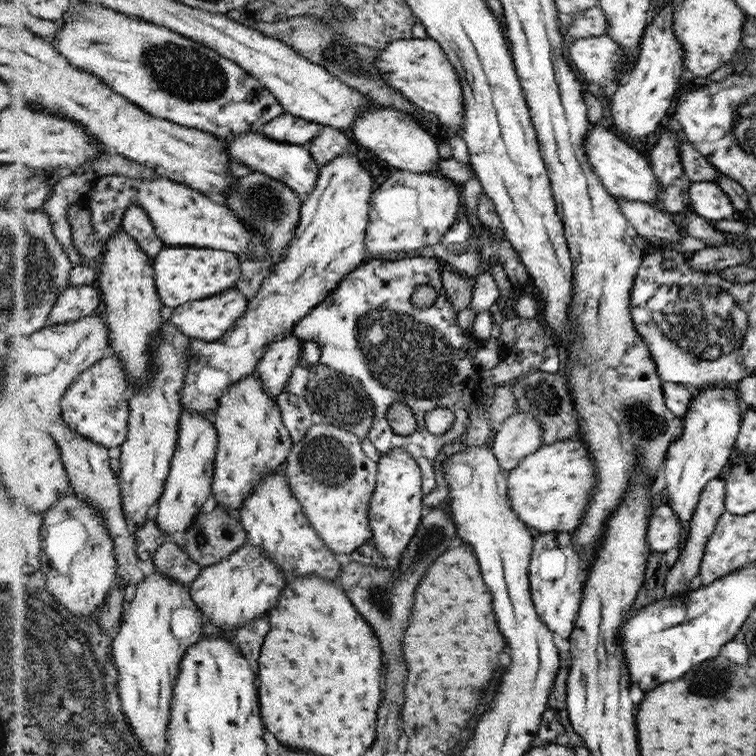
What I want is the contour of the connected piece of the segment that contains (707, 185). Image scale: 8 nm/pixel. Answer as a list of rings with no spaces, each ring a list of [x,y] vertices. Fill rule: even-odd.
[[[691,182],[689,190],[690,204],[701,218],[712,222],[732,218],[736,210],[729,196],[715,182]]]

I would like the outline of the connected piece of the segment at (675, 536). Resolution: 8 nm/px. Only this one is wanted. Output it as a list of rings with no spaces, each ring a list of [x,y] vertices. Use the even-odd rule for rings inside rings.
[[[666,504],[655,508],[649,518],[646,542],[649,543],[651,552],[668,552],[676,549],[682,538],[678,514],[674,514],[674,510]]]

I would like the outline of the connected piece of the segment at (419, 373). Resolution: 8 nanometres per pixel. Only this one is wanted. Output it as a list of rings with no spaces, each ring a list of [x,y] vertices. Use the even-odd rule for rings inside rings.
[[[414,256],[398,260],[368,259],[362,262],[356,270],[352,270],[344,280],[340,282],[339,288],[316,308],[310,310],[304,318],[300,318],[294,324],[293,334],[302,342],[318,342],[321,346],[321,356],[319,364],[326,365],[331,369],[342,372],[342,374],[354,378],[358,383],[362,383],[362,389],[366,390],[373,404],[376,405],[376,414],[369,439],[382,455],[388,450],[402,448],[406,450],[412,458],[416,458],[418,466],[422,470],[422,490],[425,494],[430,494],[436,487],[434,474],[434,461],[436,454],[446,445],[459,438],[465,431],[469,423],[470,404],[472,402],[482,402],[484,393],[480,394],[478,386],[478,372],[474,368],[474,353],[484,345],[484,340],[472,340],[470,334],[470,356],[468,356],[468,336],[462,334],[462,330],[456,330],[456,310],[449,302],[448,292],[442,284],[443,265],[436,257]],[[430,284],[432,288],[438,290],[436,304],[430,306],[428,310],[418,310],[412,306],[410,298],[416,292],[418,286]],[[400,402],[412,408],[418,426],[414,436],[404,437],[395,434],[386,420],[386,411],[390,405]],[[434,408],[448,408],[454,413],[454,423],[449,436],[437,437],[426,430],[424,417],[427,412]]]

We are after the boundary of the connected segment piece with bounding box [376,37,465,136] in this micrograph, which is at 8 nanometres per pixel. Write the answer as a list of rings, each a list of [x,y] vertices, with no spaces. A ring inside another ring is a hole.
[[[430,37],[392,41],[378,53],[376,68],[394,90],[400,90],[404,98],[408,98],[426,112],[433,112],[439,118],[439,127],[444,130],[444,135],[458,133],[462,136],[465,91],[462,90],[458,72],[454,70],[453,64],[449,62],[446,52],[438,42]]]

